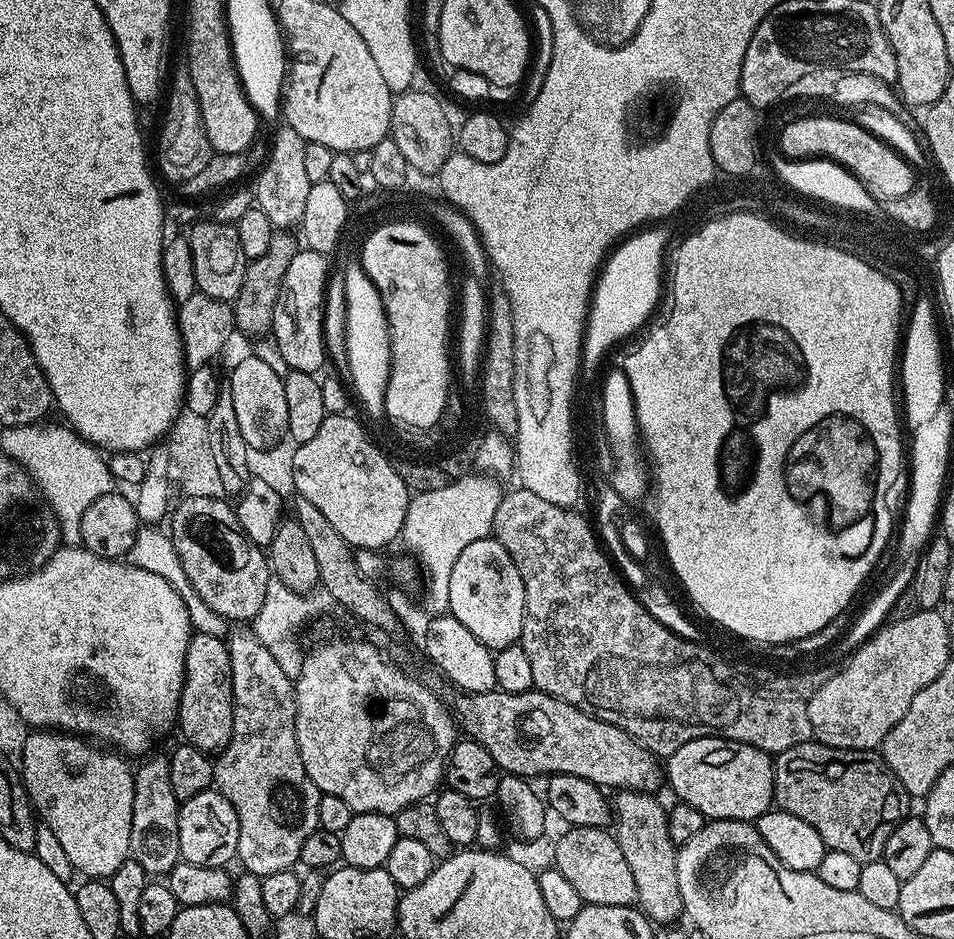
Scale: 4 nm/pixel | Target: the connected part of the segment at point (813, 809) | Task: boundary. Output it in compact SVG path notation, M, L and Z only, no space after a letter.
M815 738L790 746L790 750L775 757L772 794L775 807L802 818L802 822L810 822L810 826L818 830L825 849L842 850L842 854L858 858L860 864L881 859L886 838L890 838L890 834L894 834L897 826L910 814L908 791L879 755L871 751L855 752L849 748L826 746Z

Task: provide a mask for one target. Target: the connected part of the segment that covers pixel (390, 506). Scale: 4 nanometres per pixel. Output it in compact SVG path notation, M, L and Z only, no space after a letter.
M329 414L325 416L321 428L318 429L318 434L314 434L314 438L310 438L310 442L299 445L297 454L294 457L294 486L296 487L295 495L306 498L311 505L315 505L316 509L322 510L323 517L334 526L338 534L340 534L353 549L374 548L383 550L391 540L399 541L401 539L404 531L404 523L406 522L408 501L410 499L408 487L404 485L404 479L399 476L394 466L391 465L390 460L382 451L382 448L380 450L379 446L364 433L363 426L352 417L352 414Z

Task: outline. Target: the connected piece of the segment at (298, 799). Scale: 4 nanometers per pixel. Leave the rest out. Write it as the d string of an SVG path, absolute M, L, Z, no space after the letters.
M252 630L233 631L227 637L230 666L232 667L232 705L234 706L234 730L223 752L215 757L215 791L221 792L234 806L238 814L239 867L261 878L270 874L289 871L300 859L302 842L318 827L318 802L322 793L314 786L306 766L302 766L302 754L298 754L298 738L294 730L296 717L296 686L278 666Z

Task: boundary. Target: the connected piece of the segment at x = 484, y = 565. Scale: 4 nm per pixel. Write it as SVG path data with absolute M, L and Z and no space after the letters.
M495 538L470 542L462 554L458 554L458 562L454 562L454 570L450 573L450 602L448 612L478 642L488 648L499 650L517 643L522 634L522 618L526 606L526 590L522 586L522 574L518 574L518 566L514 566L514 558L506 554L506 546L502 546Z

